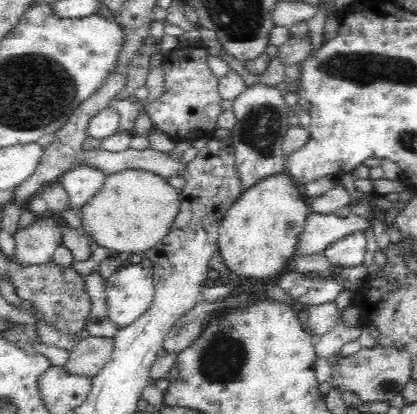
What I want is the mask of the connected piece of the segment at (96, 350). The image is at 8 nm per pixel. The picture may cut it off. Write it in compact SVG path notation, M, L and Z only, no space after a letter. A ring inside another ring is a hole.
M87 337L77 340L68 360L61 366L63 376L94 378L106 364L112 351L112 340L101 337Z

